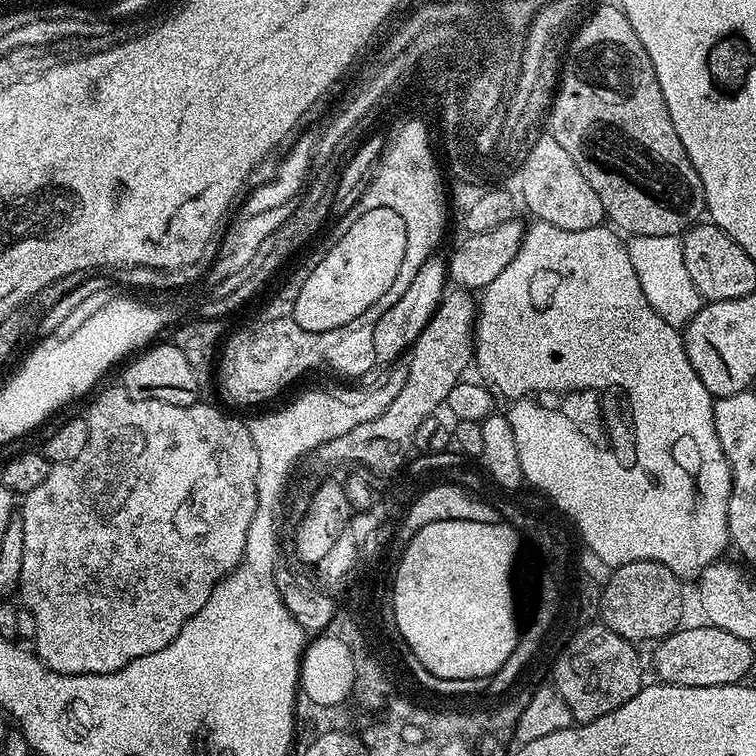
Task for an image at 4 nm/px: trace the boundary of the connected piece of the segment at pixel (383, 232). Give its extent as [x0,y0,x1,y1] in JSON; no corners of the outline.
[291,208,406,331]

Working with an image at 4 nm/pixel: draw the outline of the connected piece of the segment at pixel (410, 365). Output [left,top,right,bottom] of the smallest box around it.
[396,290,478,430]

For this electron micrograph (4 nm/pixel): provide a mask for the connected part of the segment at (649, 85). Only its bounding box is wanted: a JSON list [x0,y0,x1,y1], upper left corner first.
[547,4,705,237]

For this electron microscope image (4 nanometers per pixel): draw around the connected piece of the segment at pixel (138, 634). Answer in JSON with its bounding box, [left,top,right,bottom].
[18,386,258,674]

